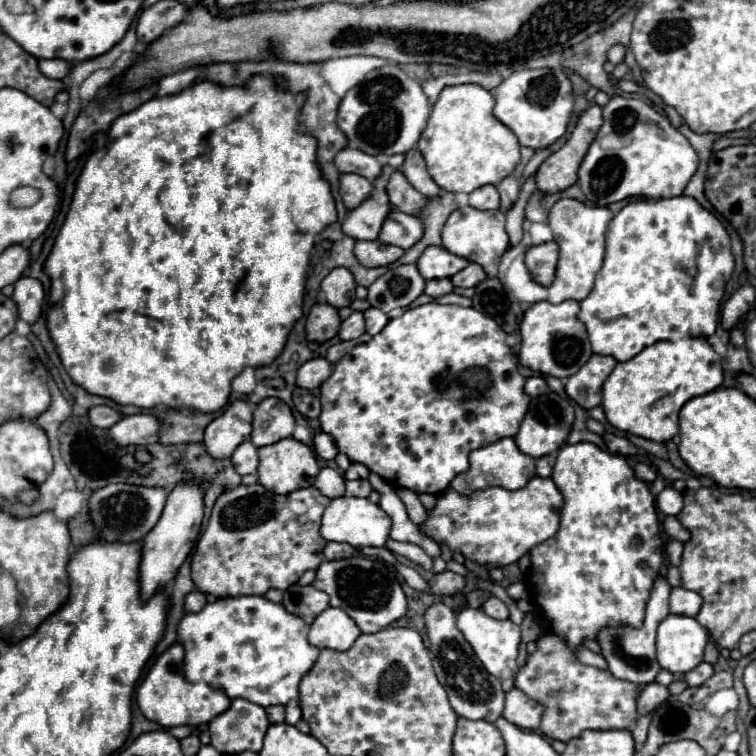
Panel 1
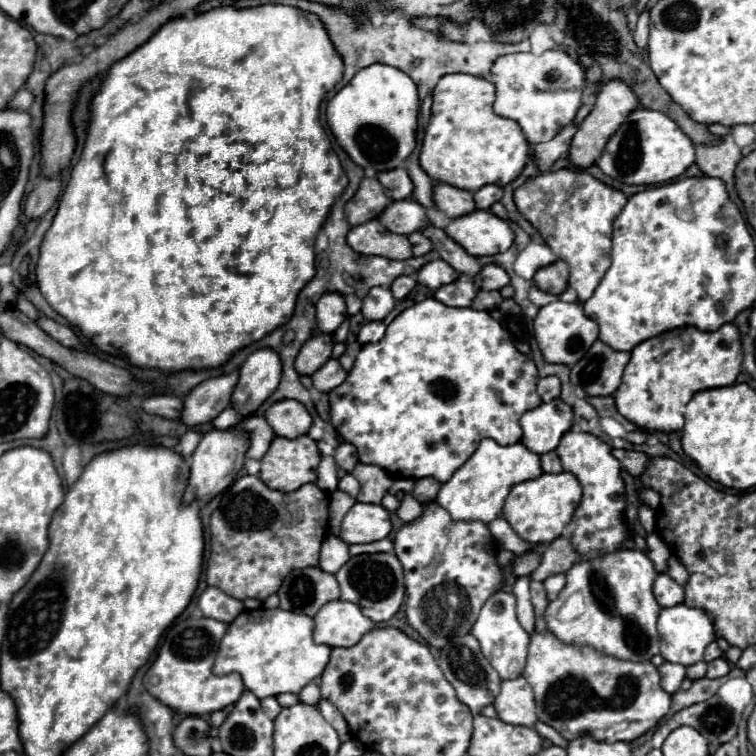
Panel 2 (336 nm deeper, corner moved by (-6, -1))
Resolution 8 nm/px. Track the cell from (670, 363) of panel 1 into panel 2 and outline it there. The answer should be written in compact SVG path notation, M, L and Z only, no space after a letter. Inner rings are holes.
M727 323L717 331L681 327L647 339L631 351L631 361L623 373L623 383L613 393L617 411L647 431L679 431L683 427L681 411L687 401L707 387L733 385L741 371L741 357L743 351L739 329L733 323Z

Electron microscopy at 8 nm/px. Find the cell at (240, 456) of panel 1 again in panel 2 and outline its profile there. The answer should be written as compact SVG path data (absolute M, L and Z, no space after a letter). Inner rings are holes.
M251 415L247 419L243 419L241 423L243 431L249 435L249 449L245 453L247 459L263 459L263 455L267 453L275 433L271 431L271 427L267 425L267 421L261 415Z

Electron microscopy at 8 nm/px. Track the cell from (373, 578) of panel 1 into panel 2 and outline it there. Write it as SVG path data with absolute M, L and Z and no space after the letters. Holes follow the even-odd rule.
M373 553L373 555L351 557L335 573L335 577L341 587L341 599L359 605L363 615L367 615L373 623L389 621L403 605L405 579L403 579L403 567L395 553Z

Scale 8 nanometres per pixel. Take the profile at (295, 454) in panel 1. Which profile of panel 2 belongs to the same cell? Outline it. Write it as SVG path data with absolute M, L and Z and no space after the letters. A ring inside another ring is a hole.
M301 435L297 439L287 439L287 437L275 437L269 451L261 459L261 473L259 479L275 489L275 491L295 491L305 483L313 483L317 479L317 467L321 461L321 453L317 449L317 443L309 435Z

